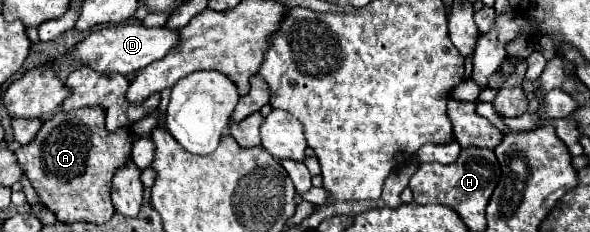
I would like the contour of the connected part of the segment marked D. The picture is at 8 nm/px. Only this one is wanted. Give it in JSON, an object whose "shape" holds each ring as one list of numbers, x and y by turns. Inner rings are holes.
{"shape":[[119,24,119,26,107,26,101,30,95,30,93,34,89,34,83,42,79,42,73,52,71,58,81,60,83,64,111,74,125,74,131,76,135,72,139,72,141,68,149,66,151,62,163,58,169,50,175,48,175,42,179,42,179,30,171,30,171,28,145,28,143,24]]}

